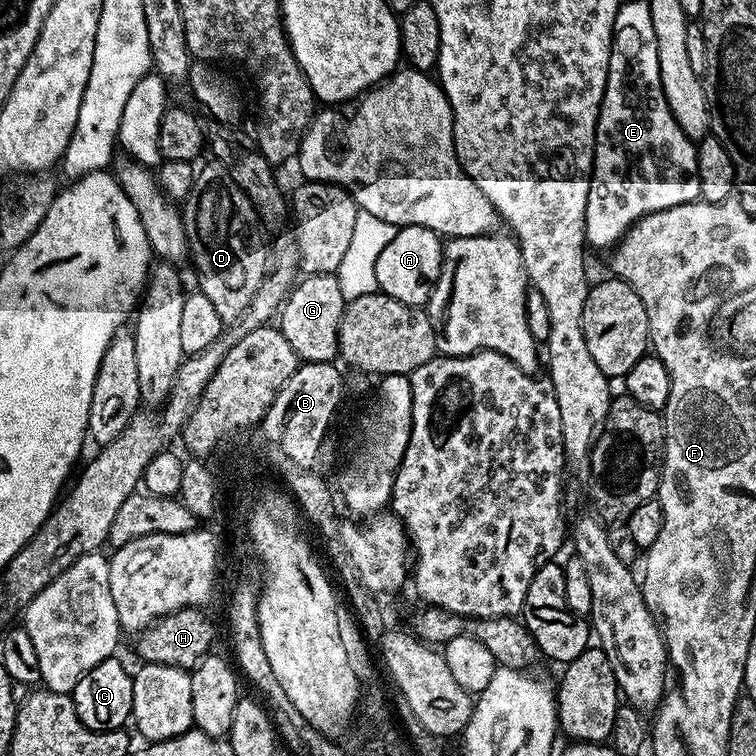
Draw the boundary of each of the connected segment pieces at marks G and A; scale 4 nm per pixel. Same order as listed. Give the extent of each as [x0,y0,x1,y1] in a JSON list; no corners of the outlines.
[[278,274,345,364],[376,226,445,307]]

